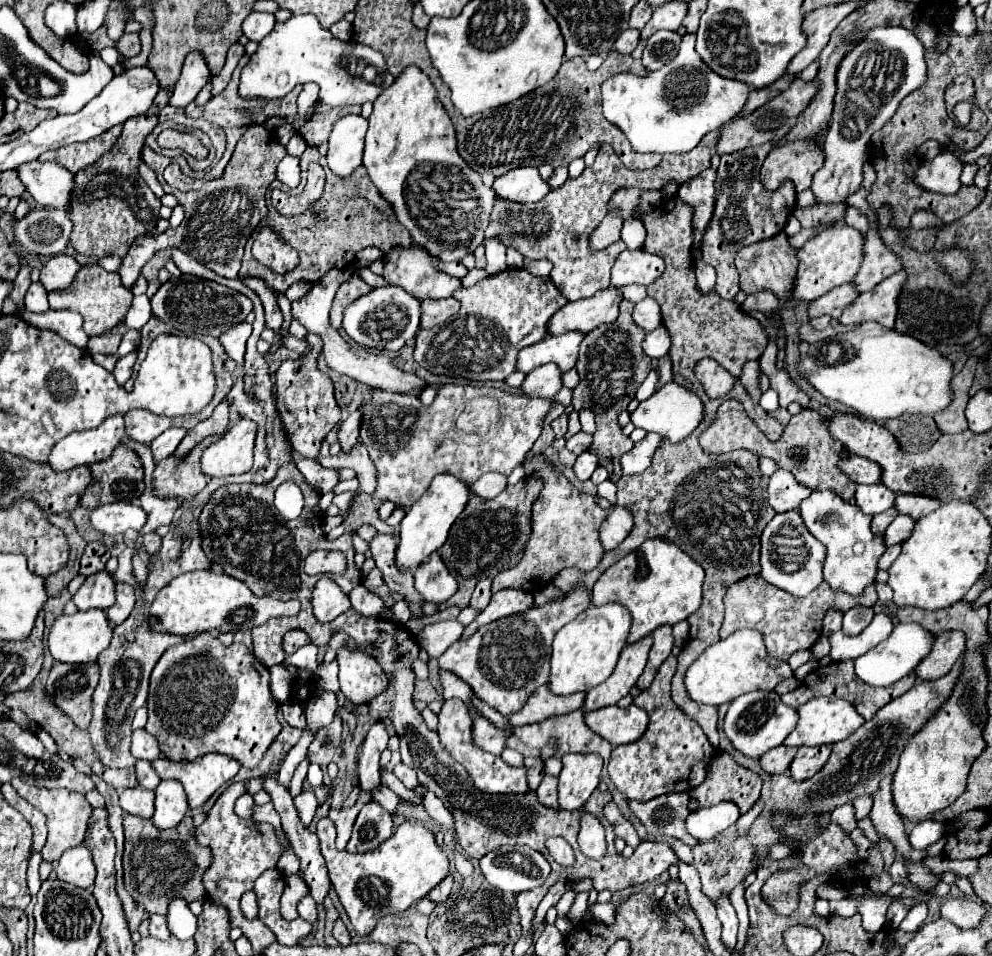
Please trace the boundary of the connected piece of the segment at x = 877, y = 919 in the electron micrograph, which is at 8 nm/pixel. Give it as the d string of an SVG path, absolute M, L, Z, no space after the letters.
M864 892L860 898L862 900L858 904L858 912L862 914L862 928L866 932L880 932L886 926L886 912L890 900L884 900L882 896L872 892Z

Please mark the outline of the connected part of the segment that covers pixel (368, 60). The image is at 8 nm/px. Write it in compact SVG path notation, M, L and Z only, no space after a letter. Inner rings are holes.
M304 14L292 16L286 22L276 22L274 30L258 42L258 50L242 68L238 94L242 98L278 100L284 98L298 82L316 82L320 86L320 102L328 106L344 106L374 102L382 90L392 86L394 76L388 72L386 60L382 54L378 54L378 50L356 44L352 40L336 40L328 30L320 26L314 14ZM366 66L374 66L378 70L376 80L366 82L362 78Z

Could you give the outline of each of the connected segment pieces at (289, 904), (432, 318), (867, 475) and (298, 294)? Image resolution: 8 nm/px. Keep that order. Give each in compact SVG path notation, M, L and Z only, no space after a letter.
M294 874L294 876L286 876L286 890L282 894L282 904L280 904L280 912L286 920L294 920L296 914L296 904L302 896L308 894L308 886L306 882L302 880L300 874Z
M454 298L446 300L422 300L422 318L420 318L420 328L432 328L438 324L444 324L448 318L458 314L460 306Z
M852 456L848 460L840 460L838 468L852 478L852 482L856 484L878 484L880 482L880 466L876 466L874 462L862 458L862 456Z
M302 280L290 286L290 288L288 288L285 292L285 295L290 302L293 302L302 298L310 290L310 288L311 284Z

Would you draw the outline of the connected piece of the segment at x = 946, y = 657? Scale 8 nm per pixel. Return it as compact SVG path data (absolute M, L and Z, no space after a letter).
M942 632L934 638L930 654L914 668L920 680L938 680L950 672L964 652L966 636L962 632Z

